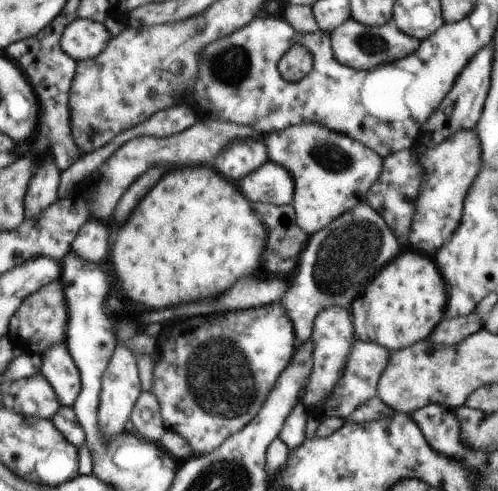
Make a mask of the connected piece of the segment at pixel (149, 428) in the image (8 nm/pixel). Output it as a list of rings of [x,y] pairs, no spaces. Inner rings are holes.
[[[142,391],[131,412],[132,424],[139,436],[157,443],[168,430],[166,428],[158,399],[150,391]]]

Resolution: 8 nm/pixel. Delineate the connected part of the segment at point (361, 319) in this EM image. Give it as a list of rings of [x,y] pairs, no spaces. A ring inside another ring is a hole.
[[[404,252],[400,256],[400,260],[396,260],[394,264],[390,264],[374,280],[374,284],[368,288],[366,300],[368,302],[364,302],[364,294],[362,294],[359,299],[356,299],[351,304],[350,313],[356,336],[362,342],[364,340],[368,340],[368,343],[370,343],[370,340],[378,342],[380,346],[384,346],[384,348],[388,348],[392,352],[392,350],[408,348],[408,346],[412,346],[412,344],[416,344],[420,340],[426,340],[430,336],[430,332],[434,330],[434,326],[444,318],[444,306],[447,303],[447,286],[445,282],[442,282],[442,276],[440,276],[436,264],[428,256],[418,254],[418,252]]]

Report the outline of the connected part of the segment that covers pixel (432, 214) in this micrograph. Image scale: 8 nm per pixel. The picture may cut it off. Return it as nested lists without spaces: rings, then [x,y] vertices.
[[[458,132],[432,150],[420,150],[418,158],[426,170],[426,178],[408,236],[410,244],[416,250],[432,254],[438,252],[449,241],[448,238],[460,224],[464,196],[472,180],[480,172],[480,156],[482,156],[482,148],[480,148],[480,140],[476,138],[476,132]]]

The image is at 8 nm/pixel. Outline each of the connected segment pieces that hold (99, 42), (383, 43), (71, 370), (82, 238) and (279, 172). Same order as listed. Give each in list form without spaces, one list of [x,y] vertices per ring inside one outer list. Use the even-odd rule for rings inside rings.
[[[78,18],[68,28],[64,28],[64,34],[60,38],[62,50],[78,60],[86,58],[96,58],[108,44],[110,34],[104,28],[104,24],[85,18]]]
[[[350,18],[330,34],[330,43],[336,60],[354,70],[372,70],[382,65],[382,62],[390,63],[403,59],[420,46],[420,39],[404,34],[393,20],[379,27],[367,27]]]
[[[65,342],[52,345],[41,355],[41,370],[62,406],[72,407],[81,389],[81,378]]]
[[[88,220],[74,237],[72,252],[84,262],[102,264],[111,252],[110,230],[102,222]]]
[[[268,161],[240,181],[242,194],[253,203],[292,205],[295,182],[281,164]]]

